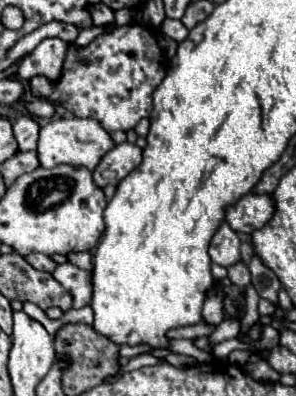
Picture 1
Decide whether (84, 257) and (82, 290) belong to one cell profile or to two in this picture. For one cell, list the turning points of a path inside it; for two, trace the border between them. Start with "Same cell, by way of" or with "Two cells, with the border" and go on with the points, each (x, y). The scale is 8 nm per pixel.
Two cells, with the border (66, 260), (70, 261), (72, 264), (75, 264), (76, 266), (78, 266), (78, 268), (83, 268), (84, 270), (91, 271)

